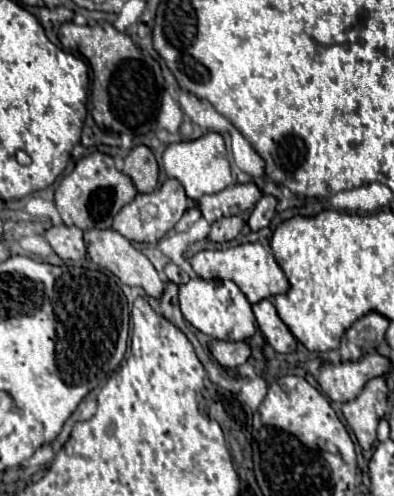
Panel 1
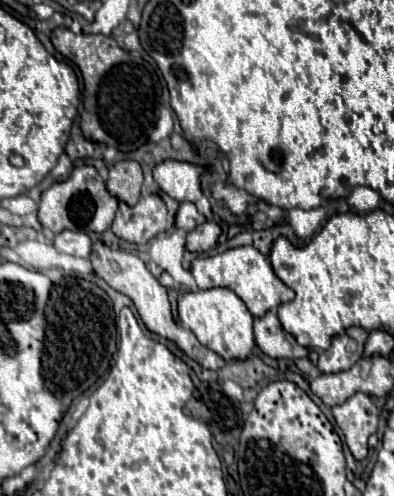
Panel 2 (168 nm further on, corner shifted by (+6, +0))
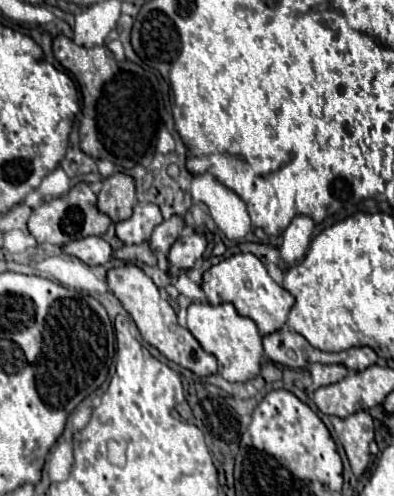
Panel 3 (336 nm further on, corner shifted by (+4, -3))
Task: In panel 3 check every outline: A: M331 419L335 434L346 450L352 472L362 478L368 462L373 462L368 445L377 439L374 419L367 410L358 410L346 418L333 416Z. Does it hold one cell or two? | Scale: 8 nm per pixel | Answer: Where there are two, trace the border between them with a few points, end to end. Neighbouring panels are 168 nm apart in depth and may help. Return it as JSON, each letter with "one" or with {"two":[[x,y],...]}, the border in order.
{"A":"one"}

